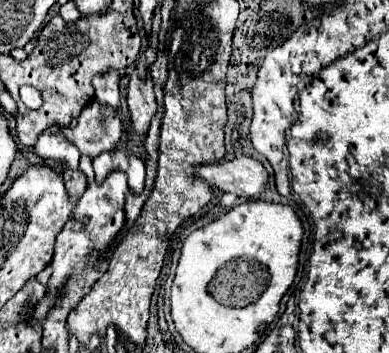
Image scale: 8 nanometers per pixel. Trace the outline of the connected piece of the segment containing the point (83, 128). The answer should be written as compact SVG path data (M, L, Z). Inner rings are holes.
M97 100L87 104L79 114L77 126L59 130L67 142L75 144L83 156L95 158L101 152L111 152L121 138L121 120L109 106L101 106Z

